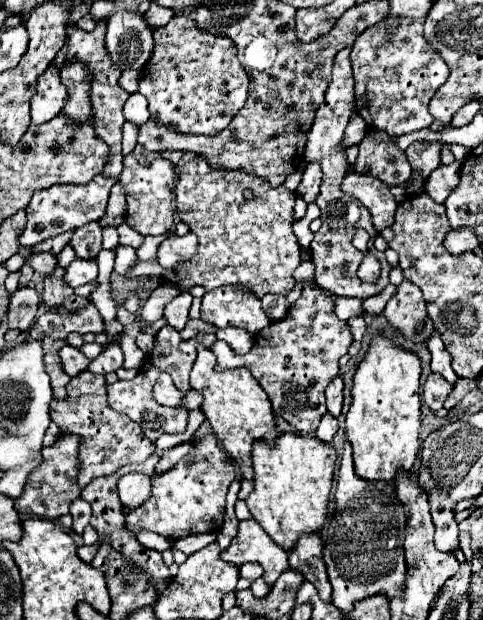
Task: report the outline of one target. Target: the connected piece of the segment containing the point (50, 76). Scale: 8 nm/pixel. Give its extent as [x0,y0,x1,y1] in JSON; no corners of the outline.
[31,62,68,124]

